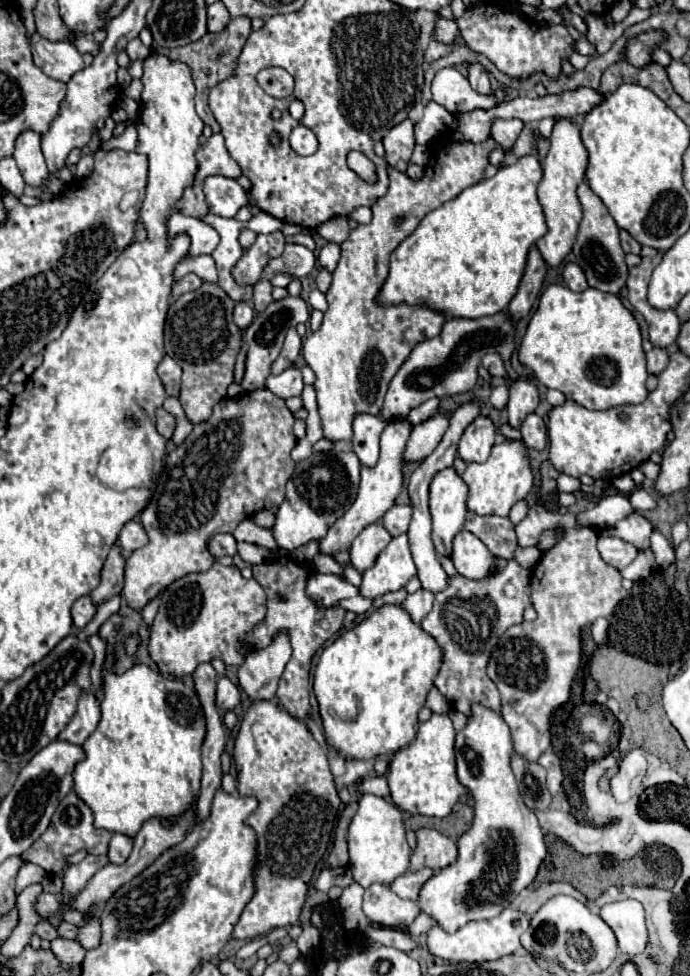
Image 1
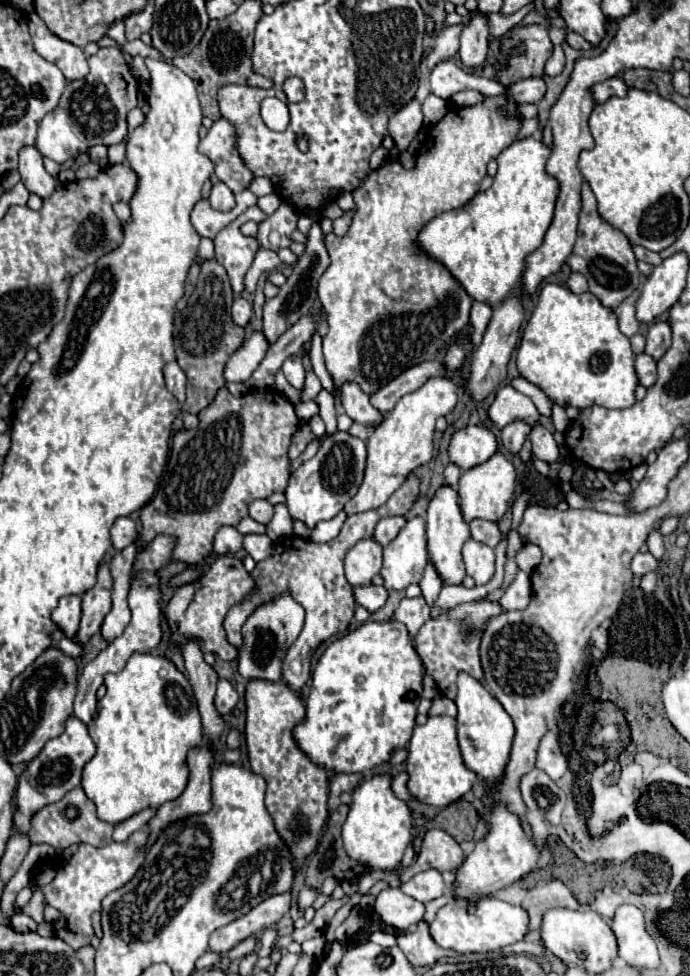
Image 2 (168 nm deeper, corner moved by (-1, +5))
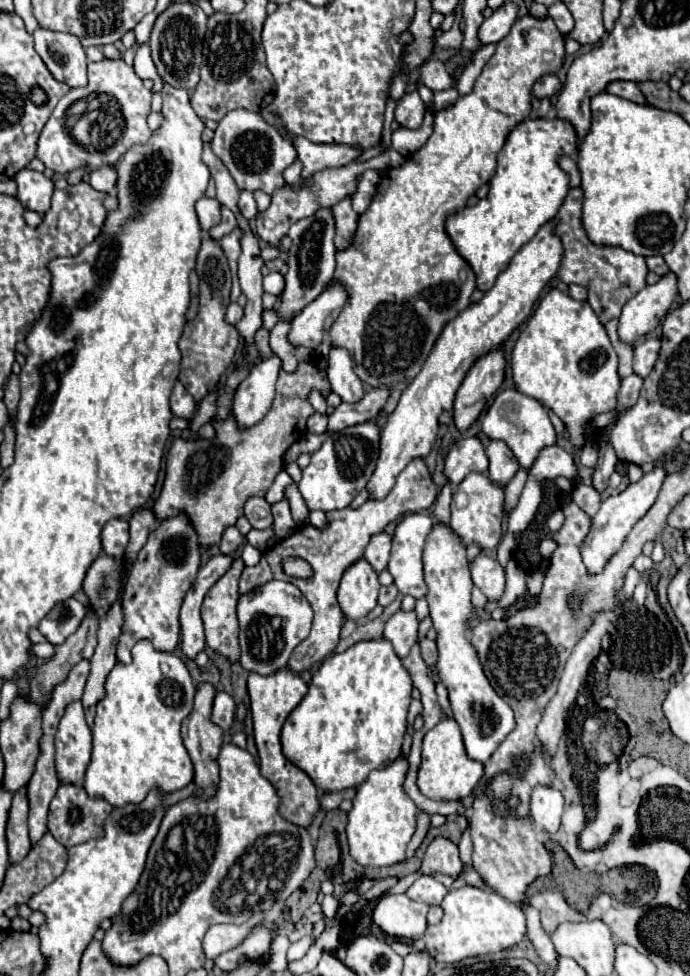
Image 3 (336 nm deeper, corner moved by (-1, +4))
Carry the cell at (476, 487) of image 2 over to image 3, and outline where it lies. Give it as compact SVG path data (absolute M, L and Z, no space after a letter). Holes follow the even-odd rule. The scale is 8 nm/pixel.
M470 473L456 489L452 495L452 519L450 519L450 529L460 537L464 547L476 543L480 549L490 551L494 549L500 539L502 539L502 501L504 501L504 489L496 487L490 483L488 475L484 473Z

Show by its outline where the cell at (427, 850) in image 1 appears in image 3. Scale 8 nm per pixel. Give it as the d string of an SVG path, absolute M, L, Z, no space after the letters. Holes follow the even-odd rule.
M436 837L426 849L426 855L422 859L420 869L422 869L424 875L444 873L444 875L456 877L462 871L462 861L458 857L458 847L444 837Z

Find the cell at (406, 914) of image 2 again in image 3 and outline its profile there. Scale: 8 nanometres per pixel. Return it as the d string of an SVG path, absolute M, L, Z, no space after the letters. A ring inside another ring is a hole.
M382 895L374 907L374 923L388 935L416 941L424 935L428 923L426 903L418 903L408 895Z

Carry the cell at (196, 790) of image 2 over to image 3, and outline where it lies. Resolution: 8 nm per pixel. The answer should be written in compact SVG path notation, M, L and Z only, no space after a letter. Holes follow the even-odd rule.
M198 683L196 687L196 695L194 695L194 707L190 711L190 715L182 721L182 739L184 745L192 757L194 763L194 783L204 789L204 795L210 797L214 795L216 783L218 783L218 767L216 767L216 755L222 747L222 729L210 723L210 713L212 713L212 701L214 701L214 687L210 683Z

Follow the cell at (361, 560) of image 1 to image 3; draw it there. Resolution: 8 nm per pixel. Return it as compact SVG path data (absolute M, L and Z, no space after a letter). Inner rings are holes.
M364 559L356 561L350 569L346 569L338 587L338 605L344 613L344 619L364 619L376 607L378 589L378 575Z

